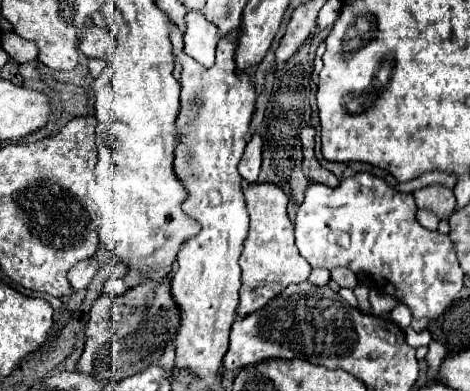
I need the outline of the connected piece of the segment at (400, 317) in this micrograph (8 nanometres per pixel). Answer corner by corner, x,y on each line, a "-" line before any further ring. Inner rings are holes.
396,305
392,311
390,311
390,319
392,321
396,321
402,329
406,329
408,325
410,325
410,321
412,321
412,313
410,313
410,309
406,307
406,305

